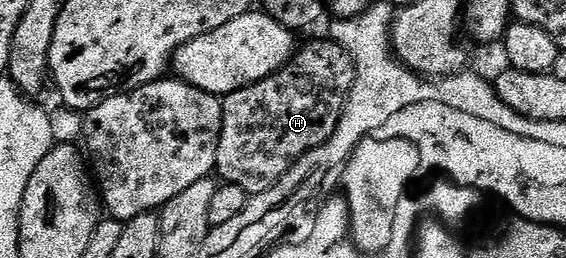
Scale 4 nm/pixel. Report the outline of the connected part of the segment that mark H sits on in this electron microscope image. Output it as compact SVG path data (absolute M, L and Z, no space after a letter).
M323 40L312 41L305 49L303 46L293 53L291 61L285 63L274 75L250 87L242 87L223 98L222 135L218 139L214 170L221 182L242 187L242 191L250 195L270 191L270 187L274 187L274 183L278 183L278 179L282 179L282 175L286 175L286 171L290 171L290 167L294 167L298 159L322 147L332 138L340 116L344 114L348 92L356 81L356 65L352 62L352 54L337 41Z

